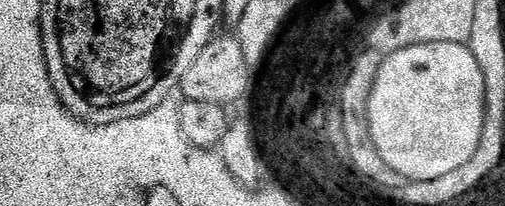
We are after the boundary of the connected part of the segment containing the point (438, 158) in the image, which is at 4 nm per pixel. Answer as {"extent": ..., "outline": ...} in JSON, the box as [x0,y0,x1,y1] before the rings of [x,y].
{"extent":[364,43,485,182],"outline":[[[418,43],[415,46],[406,47],[403,50],[394,51],[383,57],[382,66],[375,76],[374,85],[371,88],[370,98],[367,99],[364,109],[365,127],[369,131],[369,140],[375,146],[376,152],[384,158],[389,169],[395,169],[402,176],[409,178],[410,182],[422,182],[436,180],[437,177],[446,176],[455,172],[476,152],[480,144],[481,126],[485,112],[485,84],[481,75],[476,57],[472,56],[470,47],[460,43]]]}

